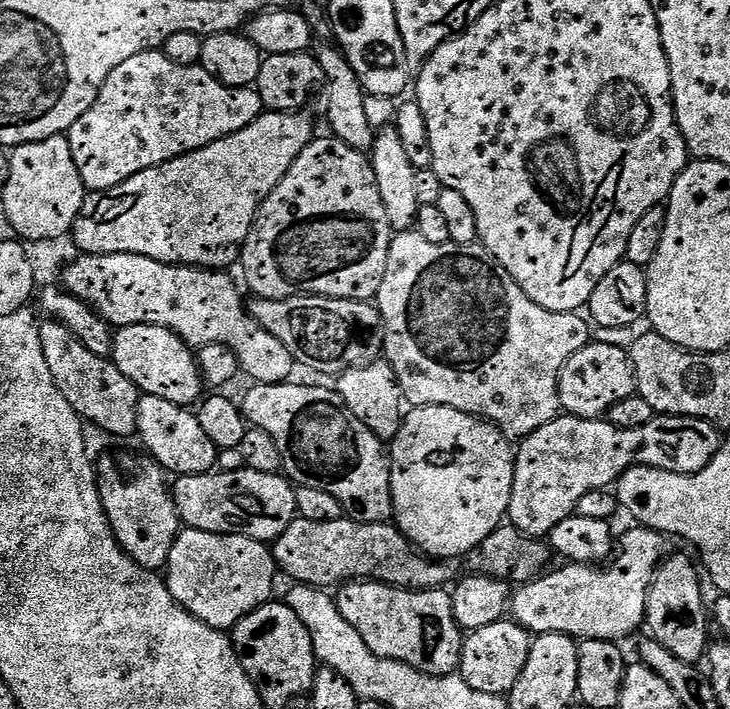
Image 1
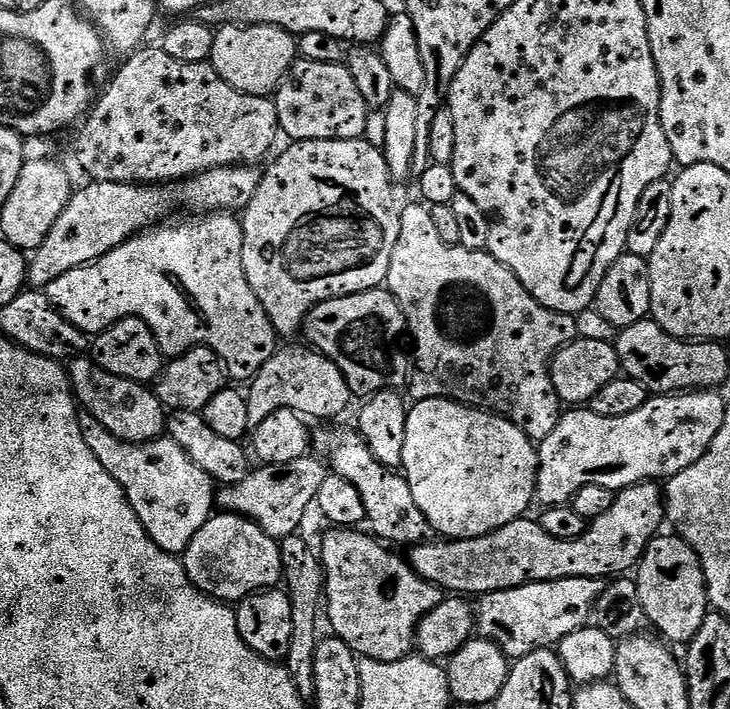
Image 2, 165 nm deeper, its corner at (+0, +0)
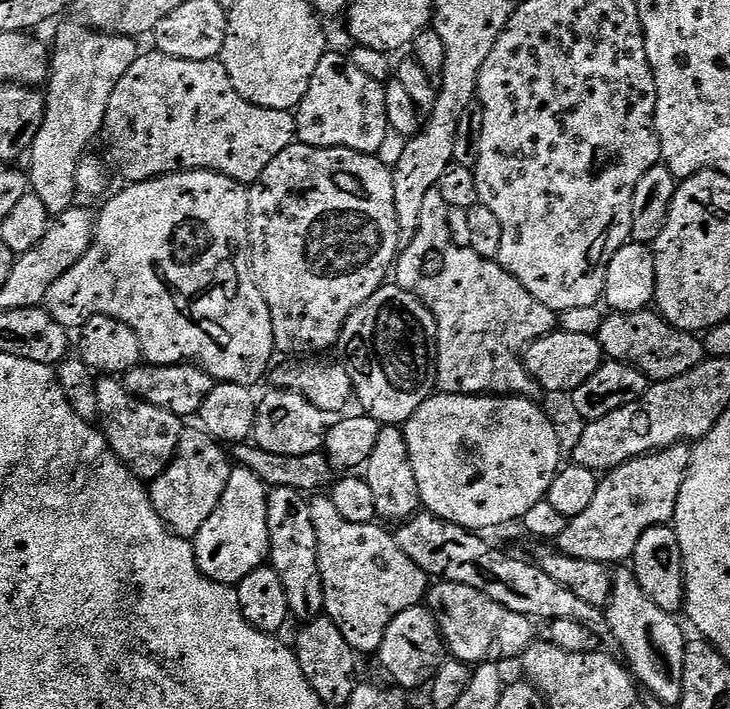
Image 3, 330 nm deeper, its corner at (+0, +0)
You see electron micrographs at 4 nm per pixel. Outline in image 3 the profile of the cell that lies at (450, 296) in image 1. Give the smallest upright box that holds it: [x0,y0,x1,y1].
[394,187,558,397]

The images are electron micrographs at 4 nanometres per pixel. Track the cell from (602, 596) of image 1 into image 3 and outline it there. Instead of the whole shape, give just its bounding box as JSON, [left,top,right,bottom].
[426,580,537,666]

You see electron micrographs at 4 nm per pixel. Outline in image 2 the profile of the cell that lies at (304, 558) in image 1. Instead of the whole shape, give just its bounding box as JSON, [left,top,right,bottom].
[406,482,666,594]

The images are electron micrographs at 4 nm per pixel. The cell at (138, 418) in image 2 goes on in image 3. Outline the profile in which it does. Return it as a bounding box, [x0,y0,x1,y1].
[96,379,185,482]

